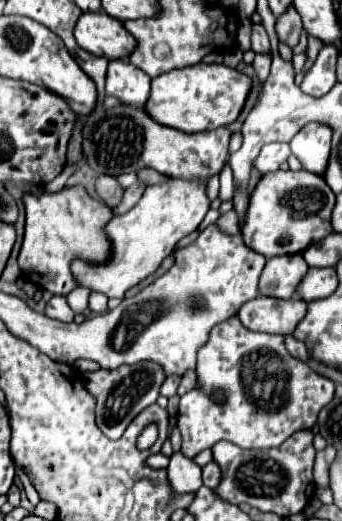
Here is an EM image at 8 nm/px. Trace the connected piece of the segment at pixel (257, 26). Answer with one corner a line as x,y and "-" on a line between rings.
253,23
253,29
251,29
251,49
255,53
257,51
267,51
269,53
269,39
267,39
265,27
261,23

